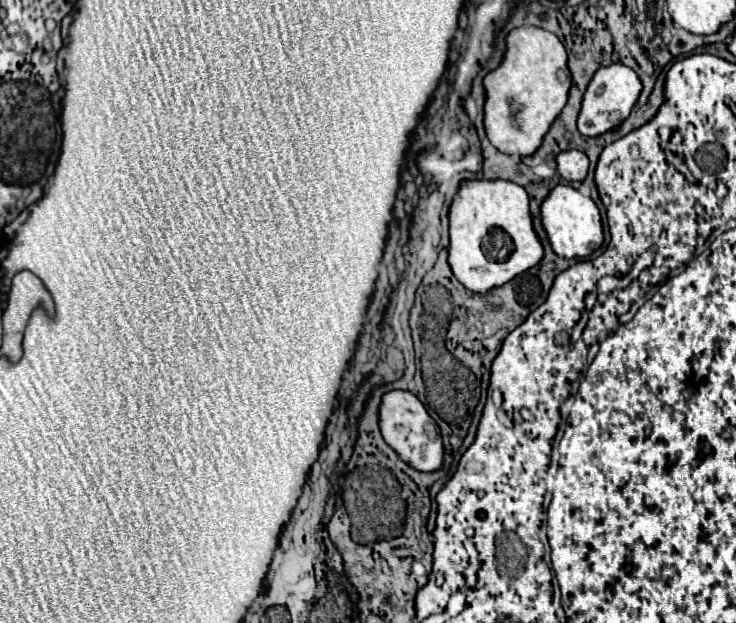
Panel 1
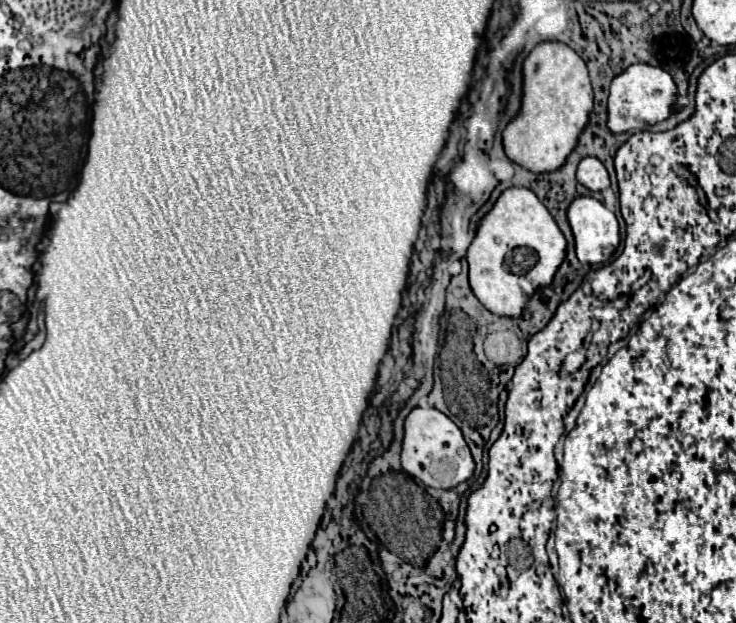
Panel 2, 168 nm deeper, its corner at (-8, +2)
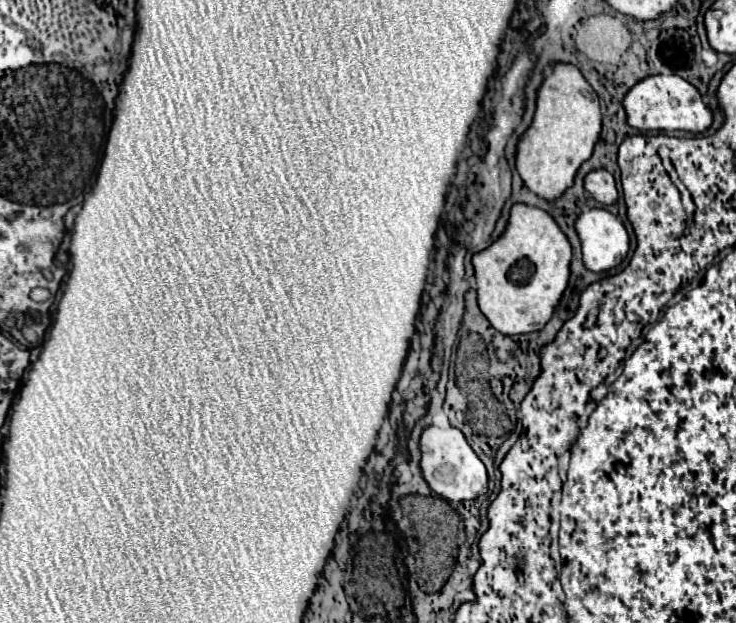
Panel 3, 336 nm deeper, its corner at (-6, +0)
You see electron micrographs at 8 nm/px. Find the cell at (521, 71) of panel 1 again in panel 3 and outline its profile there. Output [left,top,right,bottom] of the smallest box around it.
[517,63,601,201]

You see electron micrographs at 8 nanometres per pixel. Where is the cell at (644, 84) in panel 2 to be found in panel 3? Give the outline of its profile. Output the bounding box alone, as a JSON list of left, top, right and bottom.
[625,75,713,133]

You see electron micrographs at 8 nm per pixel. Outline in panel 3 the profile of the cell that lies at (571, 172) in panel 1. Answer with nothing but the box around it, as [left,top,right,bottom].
[585,171,619,205]

